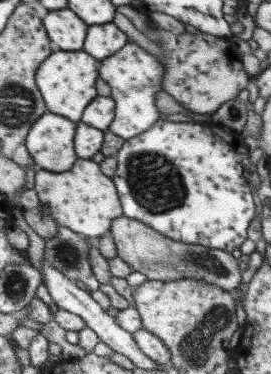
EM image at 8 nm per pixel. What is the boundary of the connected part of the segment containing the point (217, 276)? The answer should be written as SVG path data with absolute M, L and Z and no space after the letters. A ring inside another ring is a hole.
M123 215L113 219L110 222L109 231L114 241L114 249L122 261L125 261L132 269L132 271L139 271L143 273L147 280L158 281L174 281L180 278L194 278L195 280L205 281L207 284L217 285L220 289L227 292L239 285L241 280L241 270L238 268L238 259L236 253L224 252L218 249L204 248L198 245L188 246L178 241L173 241L160 235L154 231L150 226L144 225L139 221L128 219Z

